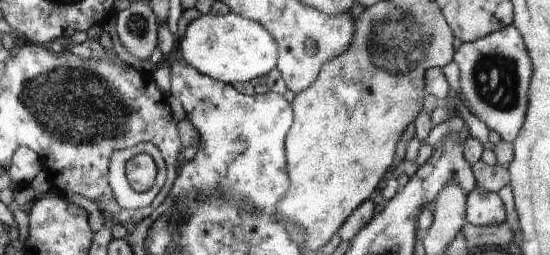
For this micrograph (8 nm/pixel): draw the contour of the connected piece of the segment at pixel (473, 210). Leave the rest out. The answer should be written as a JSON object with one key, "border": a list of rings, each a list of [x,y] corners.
{"border":[[[475,186],[466,197],[466,221],[474,226],[499,225],[507,211],[498,192],[488,192]]]}

